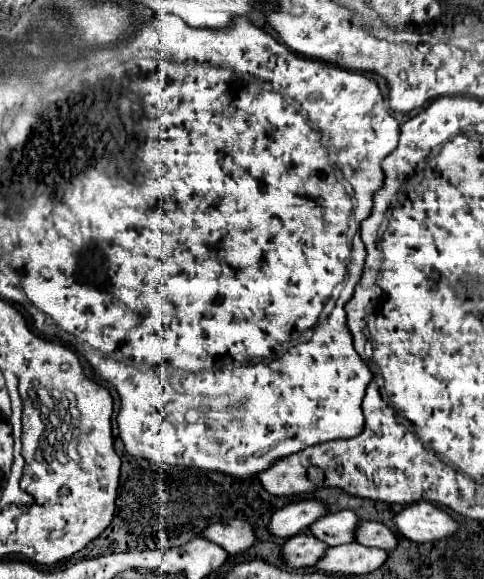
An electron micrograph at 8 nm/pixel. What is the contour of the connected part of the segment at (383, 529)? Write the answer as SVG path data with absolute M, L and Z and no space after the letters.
M376 521L360 523L360 527L356 529L356 541L366 547L378 547L384 551L392 551L398 547L396 533L384 523L376 523Z

